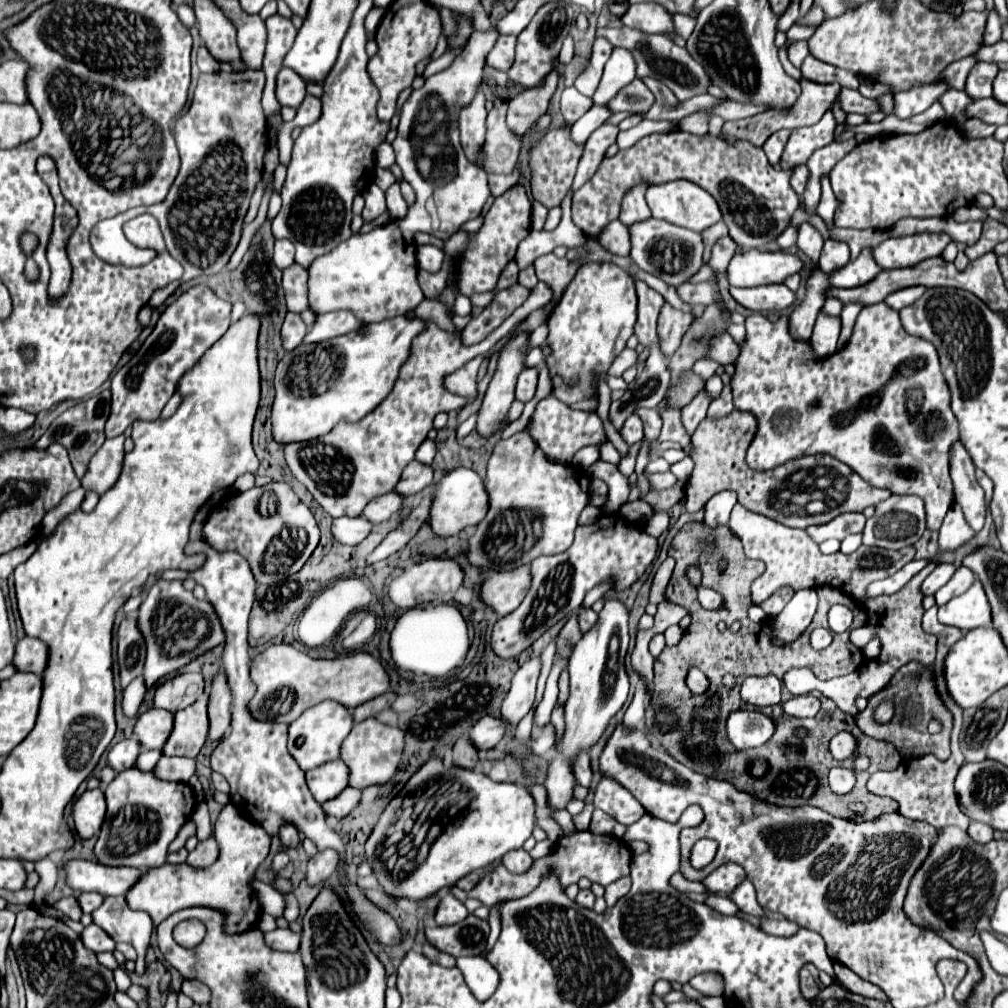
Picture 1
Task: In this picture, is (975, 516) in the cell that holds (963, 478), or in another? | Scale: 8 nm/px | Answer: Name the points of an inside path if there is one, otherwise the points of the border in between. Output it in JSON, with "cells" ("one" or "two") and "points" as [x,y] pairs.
{"cells":"one","points":[[971,497]]}

